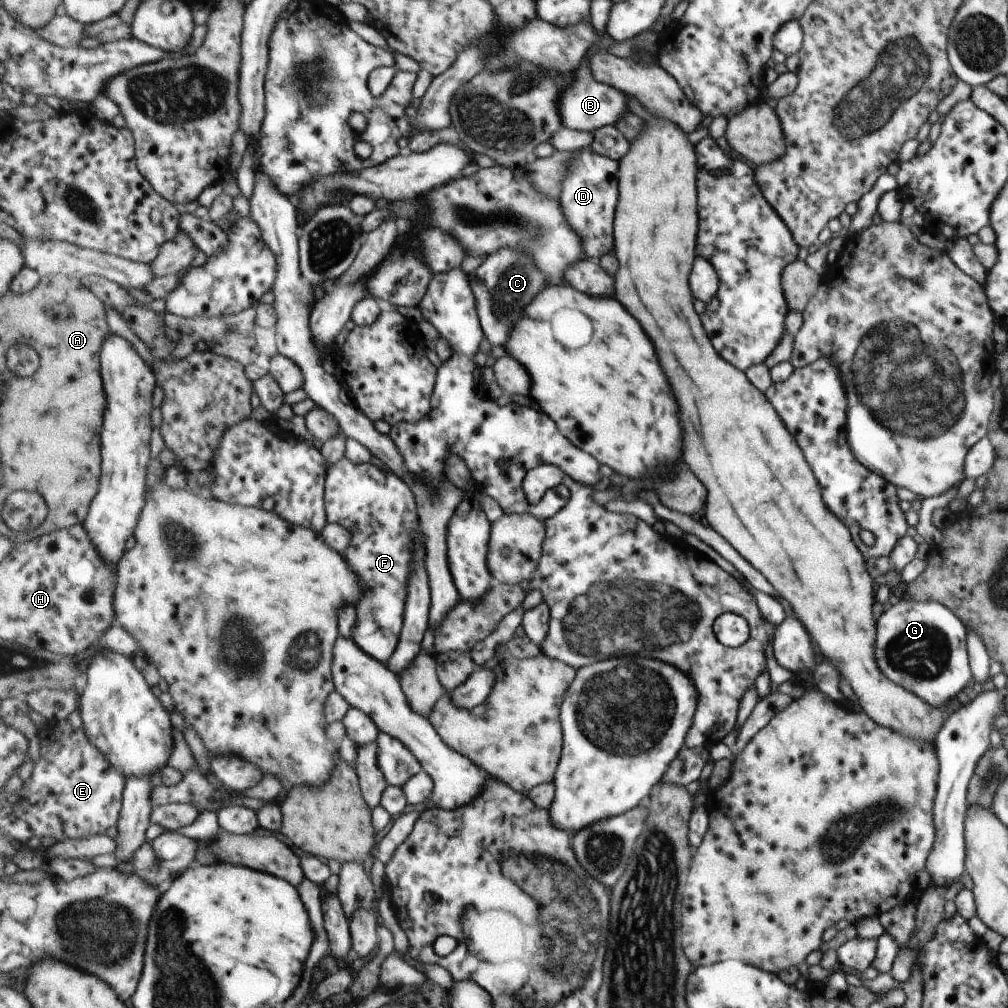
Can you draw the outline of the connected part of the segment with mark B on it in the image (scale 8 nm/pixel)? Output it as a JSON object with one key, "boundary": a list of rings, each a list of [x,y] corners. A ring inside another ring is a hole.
{"boundary":[[[597,46],[593,48],[584,58],[576,79],[564,91],[560,98],[560,110],[564,127],[571,130],[584,130],[594,133],[596,130],[603,129],[609,124],[616,124],[629,111],[629,95],[617,87],[599,82],[592,73],[590,56],[597,52]]]}

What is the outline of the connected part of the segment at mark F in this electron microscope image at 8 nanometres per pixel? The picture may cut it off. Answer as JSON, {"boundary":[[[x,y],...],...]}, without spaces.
{"boundary":[[[345,456],[328,470],[325,500],[328,522],[340,524],[353,532],[351,544],[343,555],[359,575],[365,590],[356,606],[358,621],[352,638],[369,656],[387,664],[396,652],[401,631],[404,629],[404,614],[412,573],[410,565],[414,559],[414,535],[420,528],[416,496],[411,487],[391,470],[382,470],[370,463],[357,464]]]}

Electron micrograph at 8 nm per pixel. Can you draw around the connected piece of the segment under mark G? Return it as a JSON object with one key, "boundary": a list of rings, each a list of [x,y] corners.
{"boundary":[[[901,600],[888,604],[877,620],[877,646],[873,648],[877,650],[877,666],[881,666],[885,678],[939,709],[971,678],[963,624],[937,601]]]}

